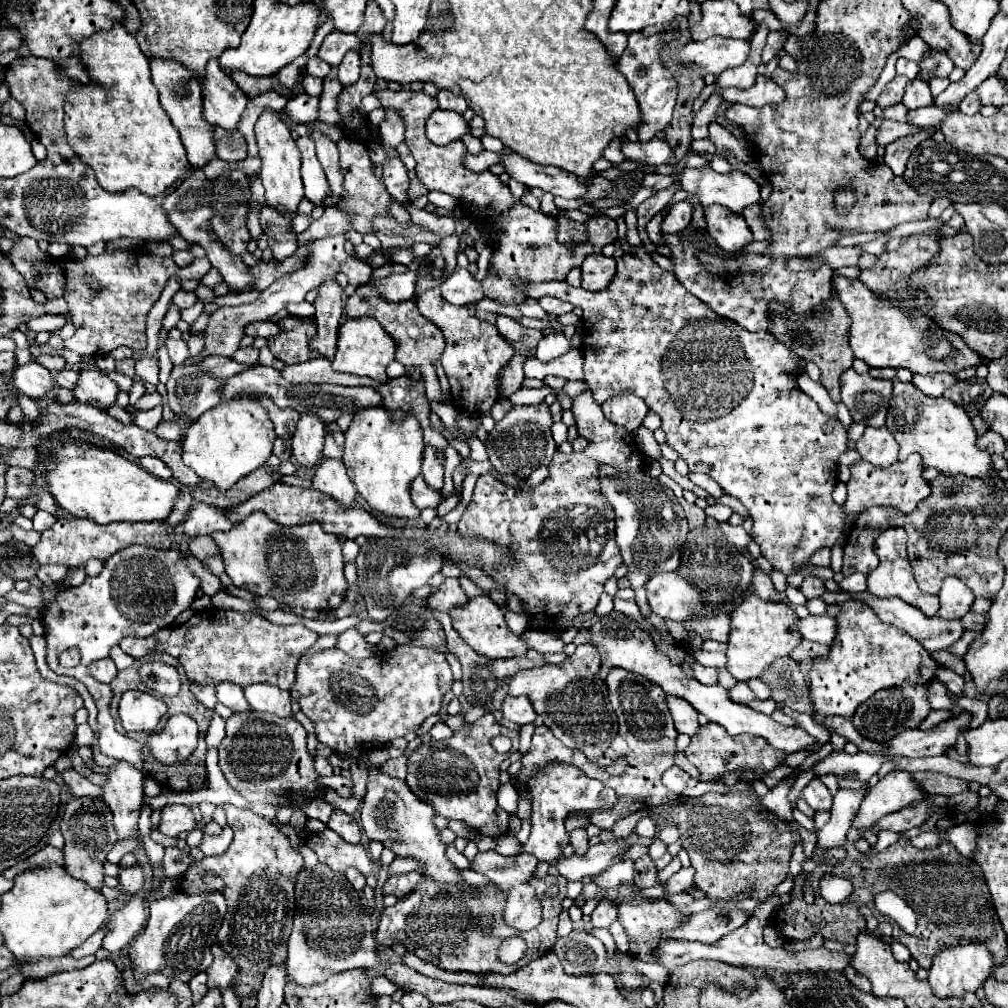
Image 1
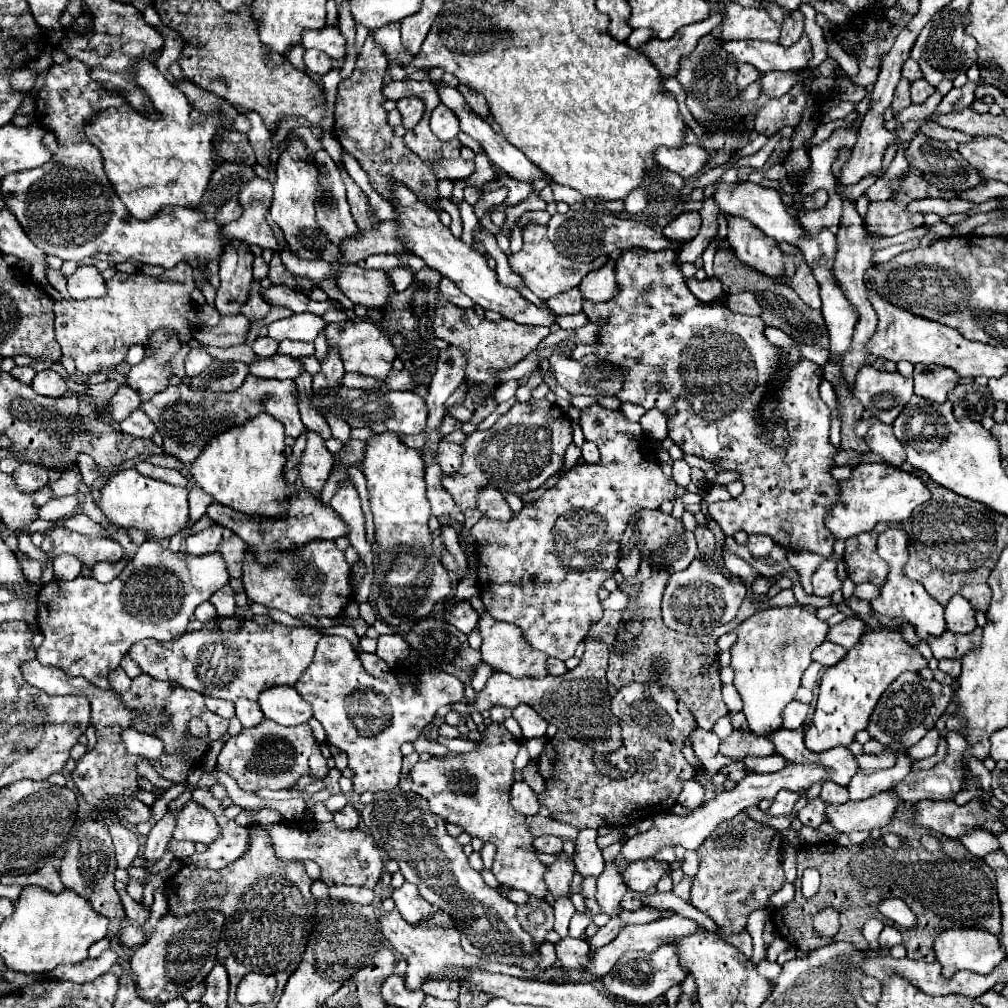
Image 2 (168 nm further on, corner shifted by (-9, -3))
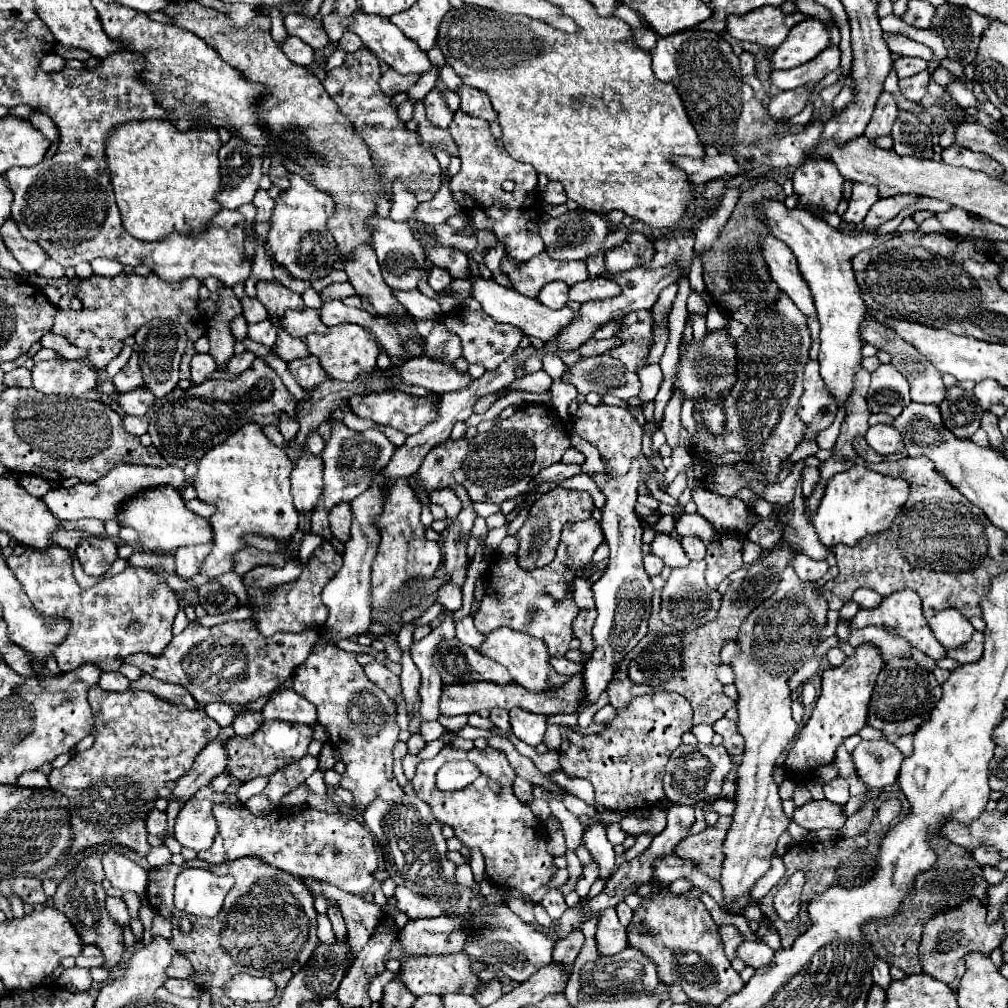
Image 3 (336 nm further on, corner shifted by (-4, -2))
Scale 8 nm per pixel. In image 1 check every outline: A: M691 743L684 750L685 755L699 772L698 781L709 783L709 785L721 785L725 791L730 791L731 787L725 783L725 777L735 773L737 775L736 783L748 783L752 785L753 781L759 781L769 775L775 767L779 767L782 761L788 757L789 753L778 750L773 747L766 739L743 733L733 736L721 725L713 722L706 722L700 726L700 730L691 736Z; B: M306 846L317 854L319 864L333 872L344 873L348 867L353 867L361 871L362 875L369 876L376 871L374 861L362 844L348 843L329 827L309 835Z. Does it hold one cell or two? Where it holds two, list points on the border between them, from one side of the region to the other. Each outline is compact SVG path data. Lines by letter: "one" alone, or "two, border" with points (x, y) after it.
A: one
B: one

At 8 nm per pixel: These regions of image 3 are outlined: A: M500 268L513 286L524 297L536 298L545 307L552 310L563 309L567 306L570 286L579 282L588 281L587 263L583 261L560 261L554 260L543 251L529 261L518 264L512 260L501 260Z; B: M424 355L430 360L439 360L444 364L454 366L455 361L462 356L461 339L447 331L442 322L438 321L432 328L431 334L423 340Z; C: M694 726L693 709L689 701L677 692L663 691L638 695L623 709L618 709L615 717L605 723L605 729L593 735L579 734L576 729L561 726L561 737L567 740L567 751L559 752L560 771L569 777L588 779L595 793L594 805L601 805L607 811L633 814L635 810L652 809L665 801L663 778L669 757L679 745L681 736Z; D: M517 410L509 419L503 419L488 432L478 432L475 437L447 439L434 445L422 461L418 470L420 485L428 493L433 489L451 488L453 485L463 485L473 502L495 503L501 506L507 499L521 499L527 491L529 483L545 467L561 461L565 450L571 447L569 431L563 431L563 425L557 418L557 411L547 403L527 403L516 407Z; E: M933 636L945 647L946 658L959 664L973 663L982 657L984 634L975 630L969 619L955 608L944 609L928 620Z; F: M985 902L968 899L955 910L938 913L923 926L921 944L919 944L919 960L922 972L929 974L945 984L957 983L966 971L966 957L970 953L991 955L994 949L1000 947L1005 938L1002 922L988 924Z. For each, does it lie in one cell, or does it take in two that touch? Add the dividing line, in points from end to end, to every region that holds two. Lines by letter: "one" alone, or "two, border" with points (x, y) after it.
A: two, border (569, 286), (561, 280), (549, 282), (540, 289), (537, 297)
B: one
C: one
D: one
E: two, border (975, 630), (963, 644), (946, 650)
F: one

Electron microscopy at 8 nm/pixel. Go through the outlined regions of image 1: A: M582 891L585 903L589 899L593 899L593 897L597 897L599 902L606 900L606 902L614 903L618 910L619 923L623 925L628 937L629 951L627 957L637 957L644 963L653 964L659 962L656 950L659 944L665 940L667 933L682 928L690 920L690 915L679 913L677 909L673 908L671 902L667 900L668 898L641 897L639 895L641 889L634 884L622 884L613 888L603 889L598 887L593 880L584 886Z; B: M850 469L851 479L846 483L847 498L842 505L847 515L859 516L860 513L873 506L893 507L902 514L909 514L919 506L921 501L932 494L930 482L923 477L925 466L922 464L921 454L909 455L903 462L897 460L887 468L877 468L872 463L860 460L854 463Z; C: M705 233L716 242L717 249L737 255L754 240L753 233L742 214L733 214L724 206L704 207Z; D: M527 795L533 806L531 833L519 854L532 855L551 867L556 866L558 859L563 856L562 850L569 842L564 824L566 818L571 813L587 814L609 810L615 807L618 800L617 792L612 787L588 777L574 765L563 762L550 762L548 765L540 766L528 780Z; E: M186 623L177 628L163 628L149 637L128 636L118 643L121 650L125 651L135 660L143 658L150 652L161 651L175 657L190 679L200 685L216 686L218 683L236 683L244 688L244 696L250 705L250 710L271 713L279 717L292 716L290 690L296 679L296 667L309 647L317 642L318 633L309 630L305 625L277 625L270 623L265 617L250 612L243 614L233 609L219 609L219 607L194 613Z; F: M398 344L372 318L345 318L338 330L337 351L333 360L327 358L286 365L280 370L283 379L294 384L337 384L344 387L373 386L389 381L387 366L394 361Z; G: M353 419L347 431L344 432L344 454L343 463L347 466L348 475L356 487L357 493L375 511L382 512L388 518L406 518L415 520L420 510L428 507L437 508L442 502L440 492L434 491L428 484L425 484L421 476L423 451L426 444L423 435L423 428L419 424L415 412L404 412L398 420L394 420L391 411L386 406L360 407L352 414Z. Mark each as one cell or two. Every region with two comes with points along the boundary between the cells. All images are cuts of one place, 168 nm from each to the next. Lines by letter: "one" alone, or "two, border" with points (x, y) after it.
A: one
B: one
C: one
D: one
E: two, border (243, 687), (254, 682), (264, 682), (289, 691)
F: two, border (332, 360), (331, 366), (335, 370), (366, 375), (378, 383)
G: two, border (420, 474), (408, 487), (410, 499), (420, 509)

